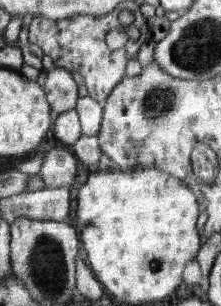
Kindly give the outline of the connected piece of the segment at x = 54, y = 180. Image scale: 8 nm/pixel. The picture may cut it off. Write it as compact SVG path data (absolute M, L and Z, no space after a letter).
M52 149L46 155L40 176L46 189L70 187L78 176L78 158L70 150Z

